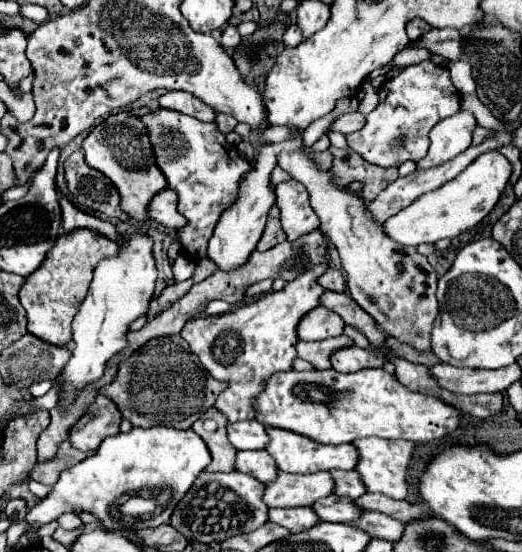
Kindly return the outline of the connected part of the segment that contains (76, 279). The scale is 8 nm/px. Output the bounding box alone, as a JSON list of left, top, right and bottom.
[19,229,119,347]

